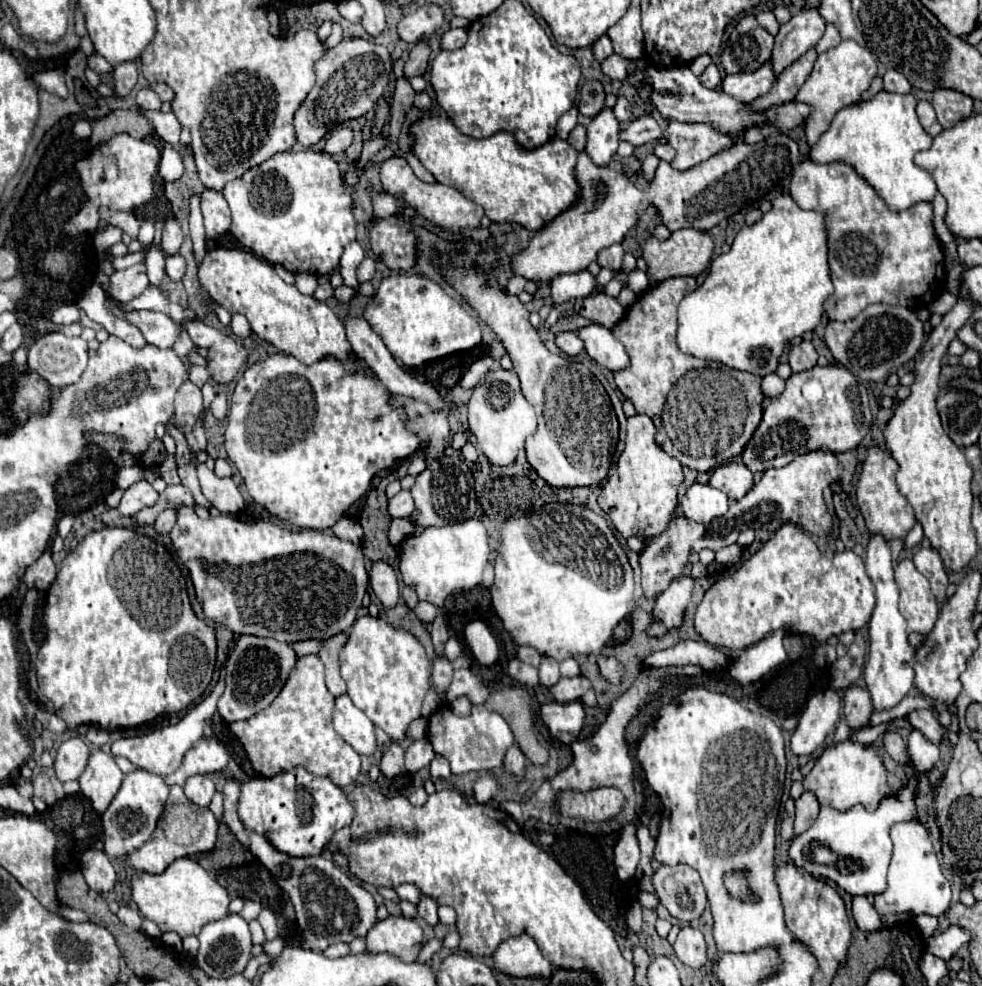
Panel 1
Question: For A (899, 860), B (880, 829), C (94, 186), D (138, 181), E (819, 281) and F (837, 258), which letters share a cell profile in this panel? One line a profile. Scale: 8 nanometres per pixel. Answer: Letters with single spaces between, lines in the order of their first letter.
A
B
C D
E
F

